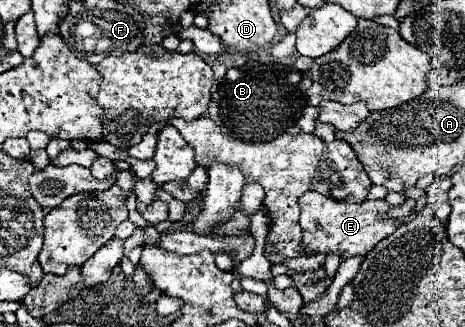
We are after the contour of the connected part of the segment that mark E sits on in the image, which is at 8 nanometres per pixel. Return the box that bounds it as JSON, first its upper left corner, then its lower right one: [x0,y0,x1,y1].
[299,192,399,258]

